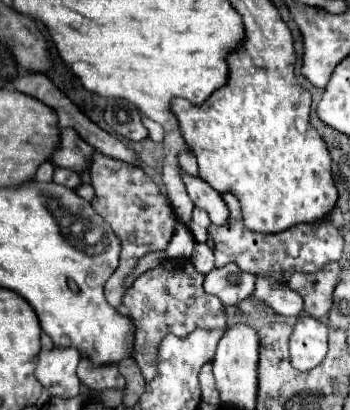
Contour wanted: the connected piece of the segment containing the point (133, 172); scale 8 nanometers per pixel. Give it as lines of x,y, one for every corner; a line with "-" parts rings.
94,154
90,162
90,184
94,186
94,198
90,200
92,208
112,226
114,234
120,240
120,264
116,272
106,282
106,300
118,308
126,292
126,278
134,272
138,260
150,252
166,250
174,234
172,208
166,196
160,194
160,188
146,176
140,166
124,164
120,160
108,158
104,154

